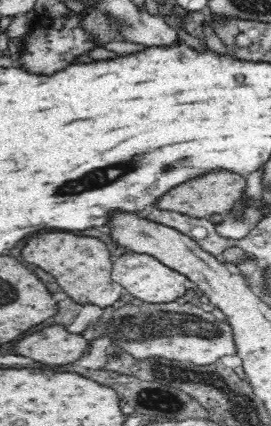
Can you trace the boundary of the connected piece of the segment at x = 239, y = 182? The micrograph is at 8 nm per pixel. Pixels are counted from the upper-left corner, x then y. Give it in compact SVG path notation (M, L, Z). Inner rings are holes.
M218 168L212 170L210 174L206 172L204 176L192 178L188 182L182 182L180 186L174 186L166 196L162 196L158 200L158 208L167 211L179 212L180 214L187 214L194 218L208 219L212 214L228 213L234 204L240 200L242 192L246 190L246 179L235 172Z

